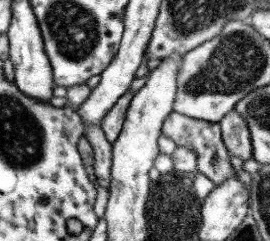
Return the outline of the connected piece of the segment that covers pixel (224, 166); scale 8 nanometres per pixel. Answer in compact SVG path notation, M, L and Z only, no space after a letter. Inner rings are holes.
M170 112L162 122L161 133L168 139L172 139L176 145L190 148L197 155L197 171L204 174L214 184L214 188L222 184L224 180L230 178L234 173L228 160L229 153L221 140L218 122L210 123L204 120L192 119L176 112Z

